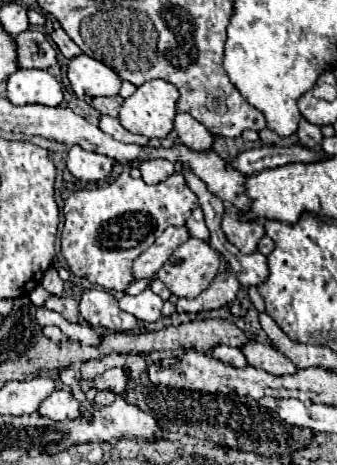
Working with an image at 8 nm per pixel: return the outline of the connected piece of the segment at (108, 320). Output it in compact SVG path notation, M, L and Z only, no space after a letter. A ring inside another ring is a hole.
M88 289L80 297L80 315L94 327L104 327L108 331L132 331L138 325L138 319L130 313L124 313L118 307L118 301L110 291Z

